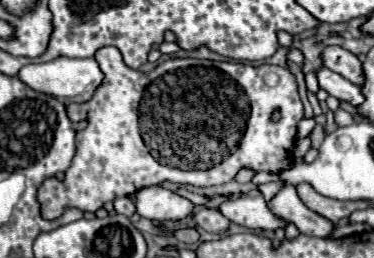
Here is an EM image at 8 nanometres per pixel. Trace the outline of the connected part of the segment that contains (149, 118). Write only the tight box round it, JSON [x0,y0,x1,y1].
[39,47,303,219]

